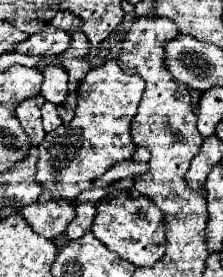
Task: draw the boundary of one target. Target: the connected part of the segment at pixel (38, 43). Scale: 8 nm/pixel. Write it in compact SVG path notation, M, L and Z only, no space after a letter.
M47 26L41 32L29 36L21 46L17 46L17 52L31 54L31 56L59 56L63 54L71 44L71 34L65 30L57 30L55 26Z

